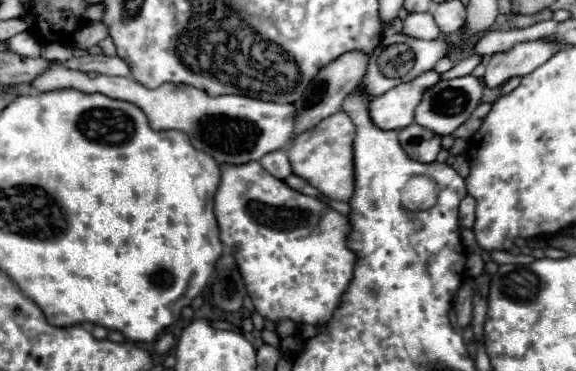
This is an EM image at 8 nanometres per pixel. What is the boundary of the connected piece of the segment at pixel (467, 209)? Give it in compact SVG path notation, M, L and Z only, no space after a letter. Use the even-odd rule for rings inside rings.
M465 196L461 206L459 206L459 222L465 228L473 228L475 224L475 198L473 196Z

